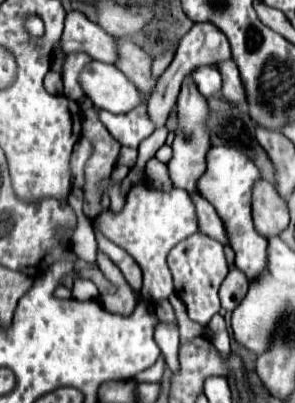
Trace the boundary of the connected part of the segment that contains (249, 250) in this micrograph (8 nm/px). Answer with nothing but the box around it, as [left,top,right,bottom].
[198,147,268,279]

